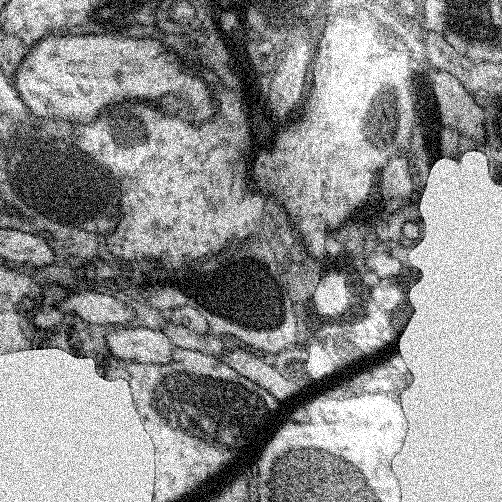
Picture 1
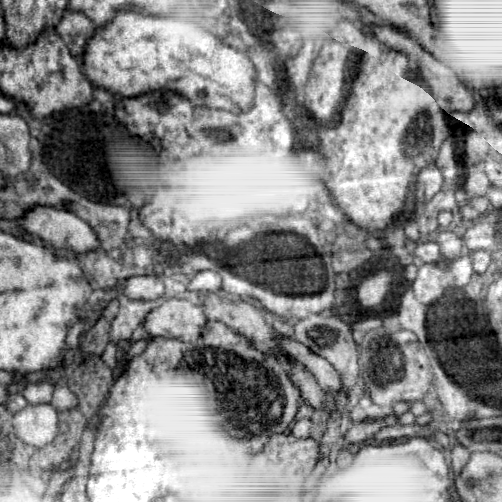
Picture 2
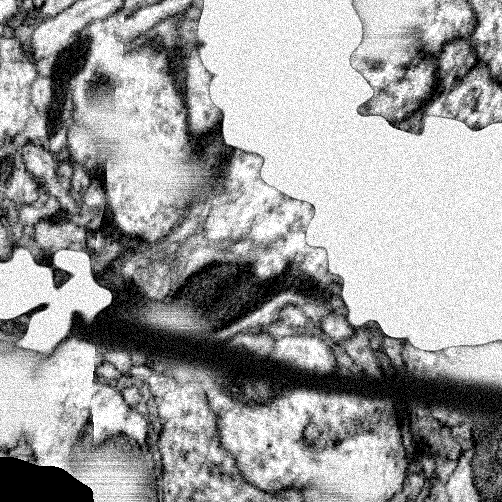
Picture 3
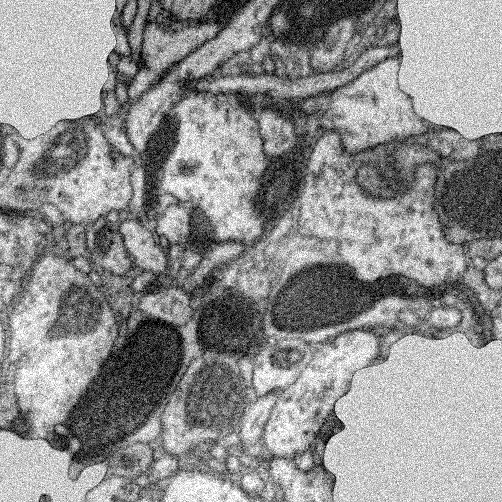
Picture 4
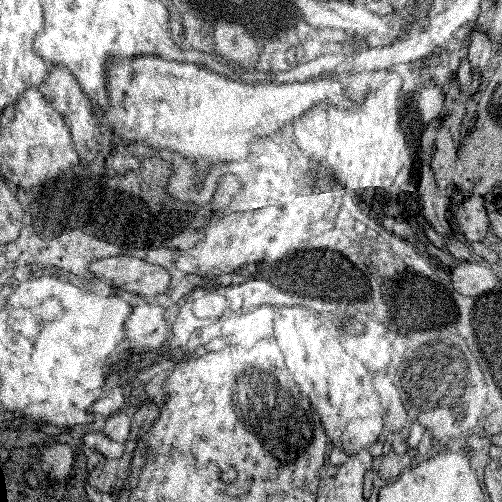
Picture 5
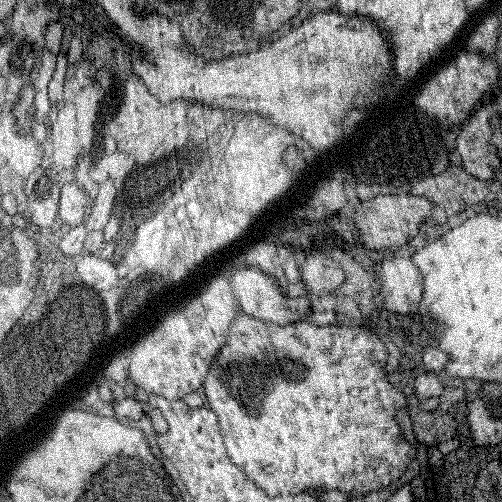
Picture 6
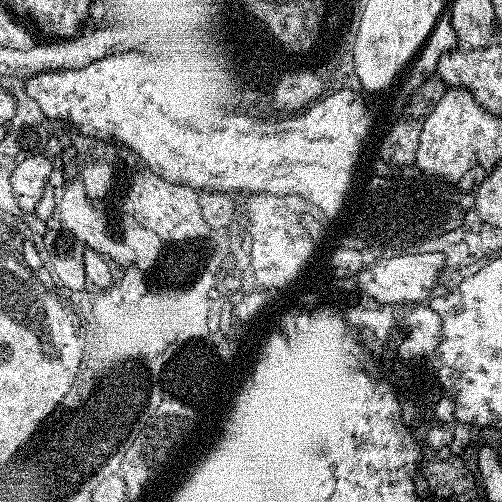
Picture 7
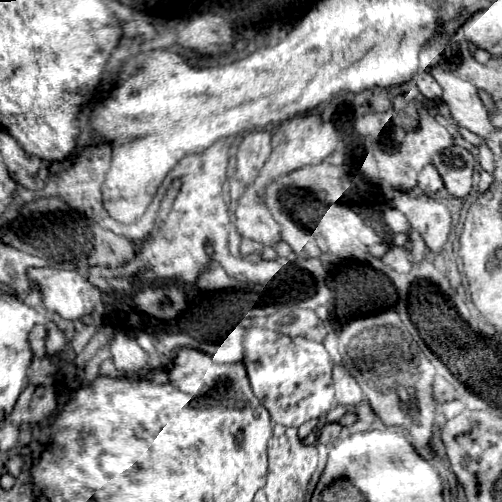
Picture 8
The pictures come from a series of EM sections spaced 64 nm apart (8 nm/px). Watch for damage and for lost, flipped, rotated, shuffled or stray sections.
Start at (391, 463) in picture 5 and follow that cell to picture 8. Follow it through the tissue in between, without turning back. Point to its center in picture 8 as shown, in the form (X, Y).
(329, 434)

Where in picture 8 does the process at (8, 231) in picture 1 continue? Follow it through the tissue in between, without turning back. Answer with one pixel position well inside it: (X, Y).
(69, 293)

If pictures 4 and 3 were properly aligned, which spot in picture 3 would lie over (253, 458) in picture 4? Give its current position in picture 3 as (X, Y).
(137, 370)

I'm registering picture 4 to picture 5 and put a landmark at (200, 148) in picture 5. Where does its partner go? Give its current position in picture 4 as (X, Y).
(380, 141)

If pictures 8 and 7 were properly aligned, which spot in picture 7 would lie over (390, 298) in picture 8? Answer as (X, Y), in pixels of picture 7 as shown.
(167, 387)

